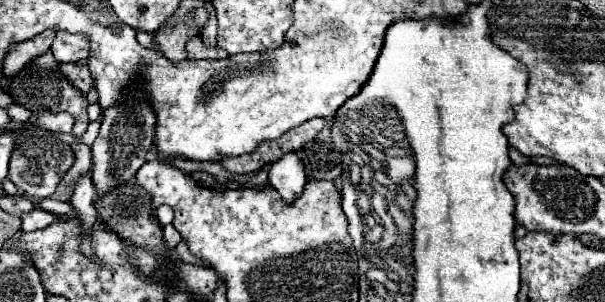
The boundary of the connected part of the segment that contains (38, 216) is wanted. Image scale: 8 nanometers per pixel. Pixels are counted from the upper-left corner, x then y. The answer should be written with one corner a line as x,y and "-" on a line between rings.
34,208
31,212
22,216
22,224
19,234
45,228
46,226
60,220
63,220
63,218
60,216
50,214
49,212
38,208

